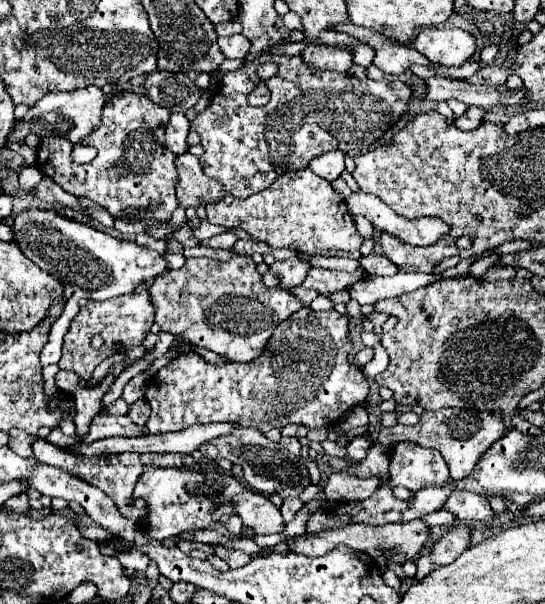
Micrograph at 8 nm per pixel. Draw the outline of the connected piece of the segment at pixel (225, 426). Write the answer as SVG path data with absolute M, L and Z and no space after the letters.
M214 422L206 426L190 426L186 430L170 432L170 434L146 434L138 438L102 438L92 444L82 444L74 446L78 454L102 454L102 450L108 450L110 454L122 454L122 452L182 452L182 454L192 454L204 442L210 442L218 436L230 434L232 430L242 428L240 424L232 422Z

